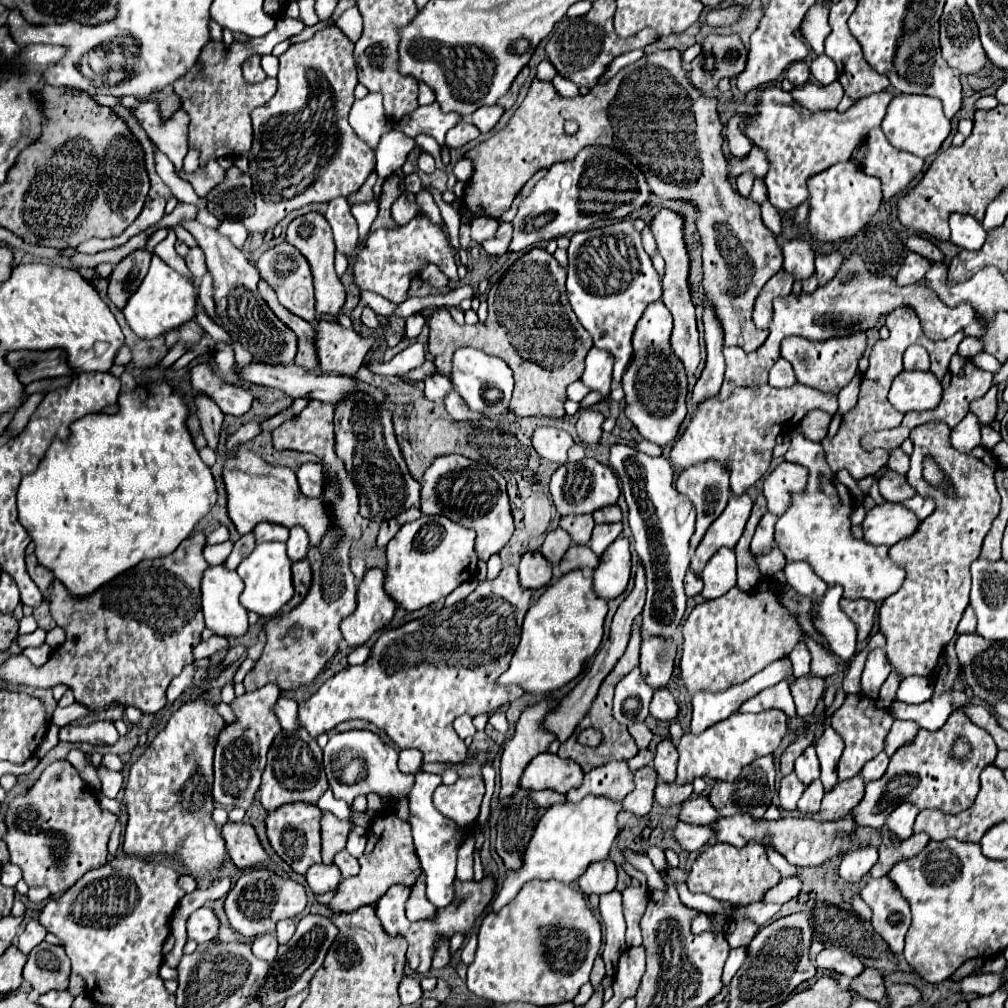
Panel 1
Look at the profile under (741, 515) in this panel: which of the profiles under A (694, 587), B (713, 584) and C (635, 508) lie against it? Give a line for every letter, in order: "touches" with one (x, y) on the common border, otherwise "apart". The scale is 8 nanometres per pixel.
A: touches (694, 573)
B: touches (712, 556)
C: touches (690, 561)

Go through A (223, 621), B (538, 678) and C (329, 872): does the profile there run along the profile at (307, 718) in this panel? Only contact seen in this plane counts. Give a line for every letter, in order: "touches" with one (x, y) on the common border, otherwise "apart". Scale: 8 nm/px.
A: apart
B: touches (513, 654)
C: apart

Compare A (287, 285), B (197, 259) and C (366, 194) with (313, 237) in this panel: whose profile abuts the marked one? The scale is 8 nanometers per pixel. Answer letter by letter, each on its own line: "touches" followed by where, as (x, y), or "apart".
A: touches (309, 271)
B: apart
C: apart

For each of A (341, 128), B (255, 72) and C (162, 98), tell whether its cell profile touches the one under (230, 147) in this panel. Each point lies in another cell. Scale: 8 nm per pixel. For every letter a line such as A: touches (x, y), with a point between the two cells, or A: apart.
A: touches (259, 106)
B: touches (242, 73)
C: touches (178, 96)

